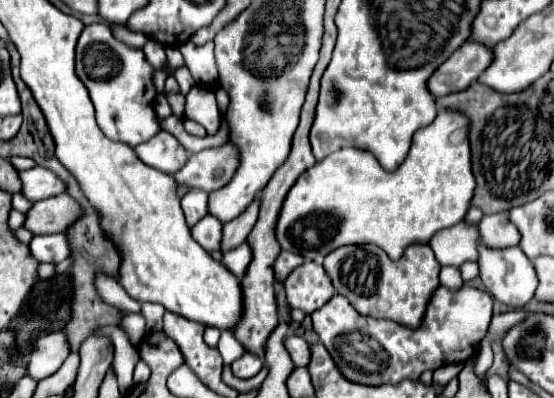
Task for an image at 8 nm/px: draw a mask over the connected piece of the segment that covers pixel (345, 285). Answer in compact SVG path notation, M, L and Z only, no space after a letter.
M371 243L339 247L339 249L335 249L333 253L329 253L325 257L323 267L329 273L337 293L345 295L349 299L349 303L361 315L369 315L369 317L377 317L377 319L391 319L391 321L397 321L397 323L407 325L407 327L417 327L421 323L425 307L427 307L429 299L431 299L431 293L439 285L439 269L441 269L441 265L435 259L429 245L411 245L409 249L405 249L405 253L403 253L403 257L399 261L391 261L383 253L381 247L371 245Z

